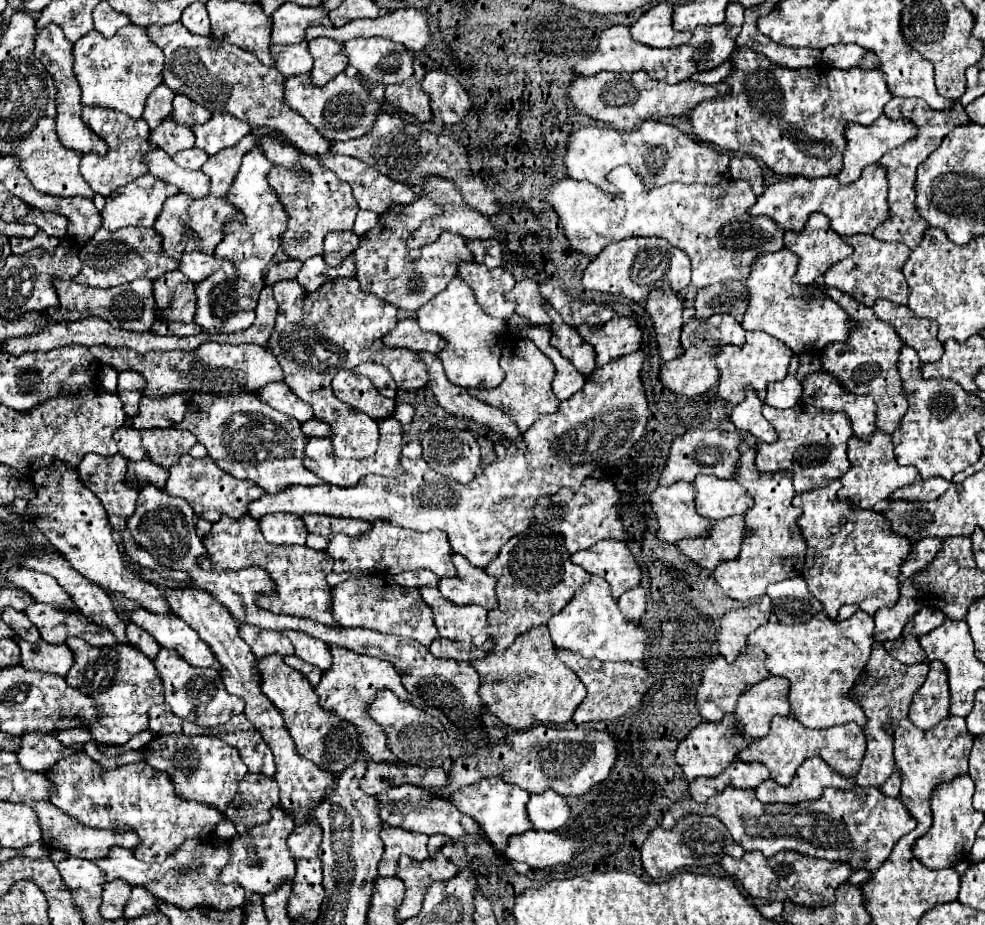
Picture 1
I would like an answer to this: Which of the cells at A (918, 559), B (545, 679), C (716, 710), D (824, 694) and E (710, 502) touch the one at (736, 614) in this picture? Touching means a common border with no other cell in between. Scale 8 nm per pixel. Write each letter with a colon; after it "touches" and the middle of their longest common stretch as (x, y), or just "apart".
A: apart
B: apart
C: touches (736, 659)
D: touches (756, 629)
E: apart

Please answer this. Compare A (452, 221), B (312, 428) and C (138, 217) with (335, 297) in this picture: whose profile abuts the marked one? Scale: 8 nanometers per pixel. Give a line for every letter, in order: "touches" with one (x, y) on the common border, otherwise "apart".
A: apart
B: touches (325, 422)
C: apart

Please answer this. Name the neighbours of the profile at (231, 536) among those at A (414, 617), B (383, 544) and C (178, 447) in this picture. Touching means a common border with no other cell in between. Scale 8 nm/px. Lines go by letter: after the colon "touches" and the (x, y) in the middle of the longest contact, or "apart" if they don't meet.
A: touches (331, 605)
B: touches (331, 559)
C: apart

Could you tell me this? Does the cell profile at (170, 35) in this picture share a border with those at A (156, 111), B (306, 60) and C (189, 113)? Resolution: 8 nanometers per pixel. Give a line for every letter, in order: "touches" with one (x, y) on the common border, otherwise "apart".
A: touches (169, 87)
B: touches (280, 72)
C: touches (195, 102)

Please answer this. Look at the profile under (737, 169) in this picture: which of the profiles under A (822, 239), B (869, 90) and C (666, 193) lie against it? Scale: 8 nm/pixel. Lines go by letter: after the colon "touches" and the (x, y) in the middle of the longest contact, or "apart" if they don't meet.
A: apart
B: touches (747, 154)
C: touches (745, 181)

